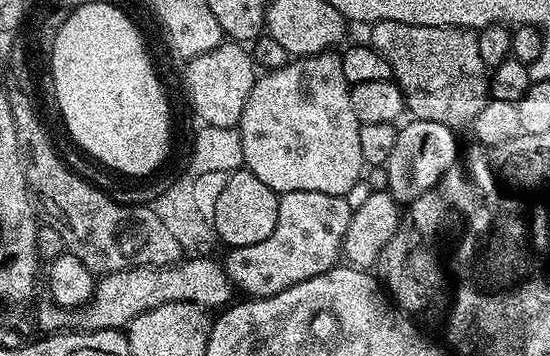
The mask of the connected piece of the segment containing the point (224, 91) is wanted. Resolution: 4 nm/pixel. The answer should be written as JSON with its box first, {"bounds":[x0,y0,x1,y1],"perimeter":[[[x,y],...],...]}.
{"bounds":[184,40,258,129],"perimeter":[[[225,40],[214,51],[206,51],[197,57],[187,58],[184,69],[184,89],[192,109],[205,125],[235,129],[246,107],[246,99],[258,76],[251,52],[243,44]]]}

